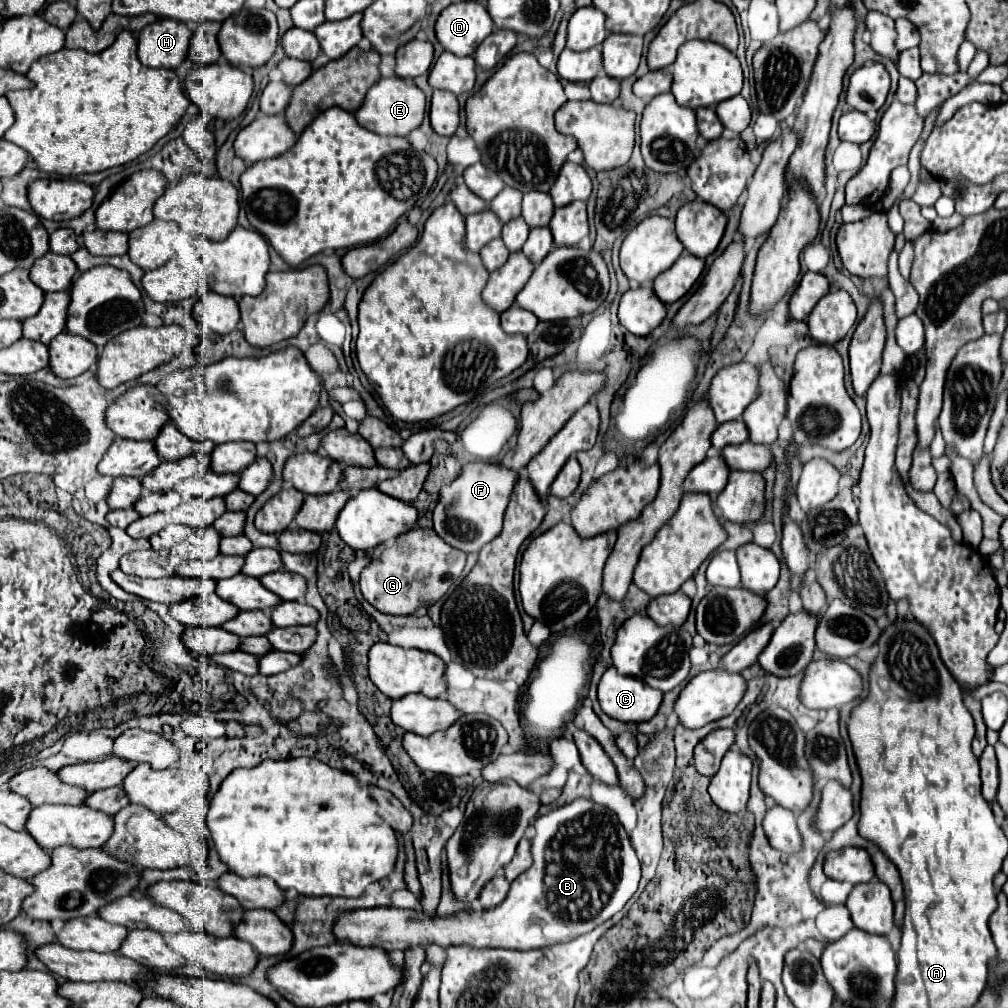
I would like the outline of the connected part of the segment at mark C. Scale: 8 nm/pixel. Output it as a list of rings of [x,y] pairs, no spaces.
[[[610,666],[598,684],[598,700],[610,718],[638,724],[650,720],[658,712],[662,692],[642,684],[638,678],[622,676]]]

